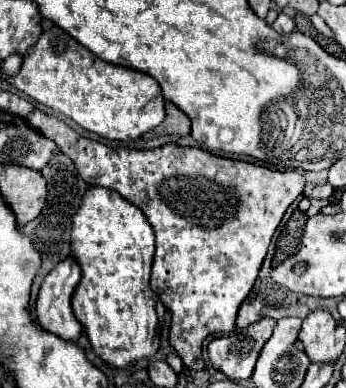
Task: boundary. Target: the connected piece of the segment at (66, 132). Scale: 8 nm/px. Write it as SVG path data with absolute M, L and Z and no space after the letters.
M39 110L27 114L25 120L45 138L53 140L57 148L73 160L79 176L83 176L87 184L99 184L115 190L143 210L157 238L151 290L171 312L169 342L177 348L177 352L181 352L179 356L189 370L205 370L205 362L201 356L203 342L209 336L235 330L239 306L249 296L257 280L271 236L275 234L285 210L297 200L297 196L301 196L305 188L305 178L297 172L280 172L264 165L243 164L239 160L219 158L191 146L165 144L153 150L133 150L127 146L109 148L97 140L81 138L63 120L43 114Z

